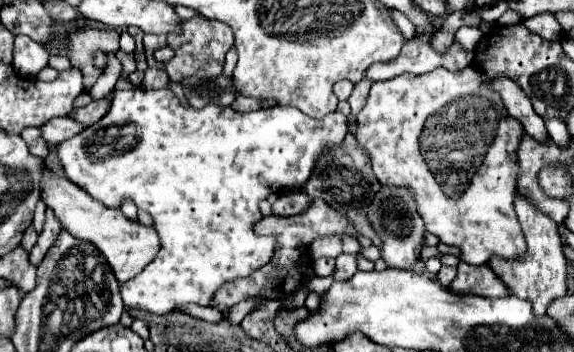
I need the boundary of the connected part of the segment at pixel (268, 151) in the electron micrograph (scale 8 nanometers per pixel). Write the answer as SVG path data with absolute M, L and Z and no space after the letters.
M133 89L133 91L115 91L115 99L111 103L109 113L101 121L89 125L77 137L63 141L57 147L57 159L63 163L63 169L69 177L69 181L73 181L81 189L85 189L91 197L99 199L109 209L119 209L121 201L131 199L131 201L135 201L135 205L139 209L151 213L153 227L157 229L161 249L157 253L155 261L151 261L137 277L133 277L131 281L121 285L121 297L123 297L125 309L143 309L149 313L165 315L165 313L173 311L173 307L185 305L185 303L197 303L197 305L209 307L213 303L215 291L223 283L229 283L229 281L239 279L239 277L249 277L255 269L261 269L263 265L267 265L273 259L273 253L277 249L277 241L275 241L275 237L259 237L253 233L253 225L263 217L259 211L259 203L273 193L273 185L303 187L313 173L317 157L327 149L339 147L343 143L345 135L347 135L347 117L339 111L329 113L323 119L313 119L295 107L271 107L271 109L259 109L259 111L251 111L251 113L239 113L231 107L219 107L219 105L207 105L203 109L193 109L193 107L183 107L171 89L157 89L157 91Z

